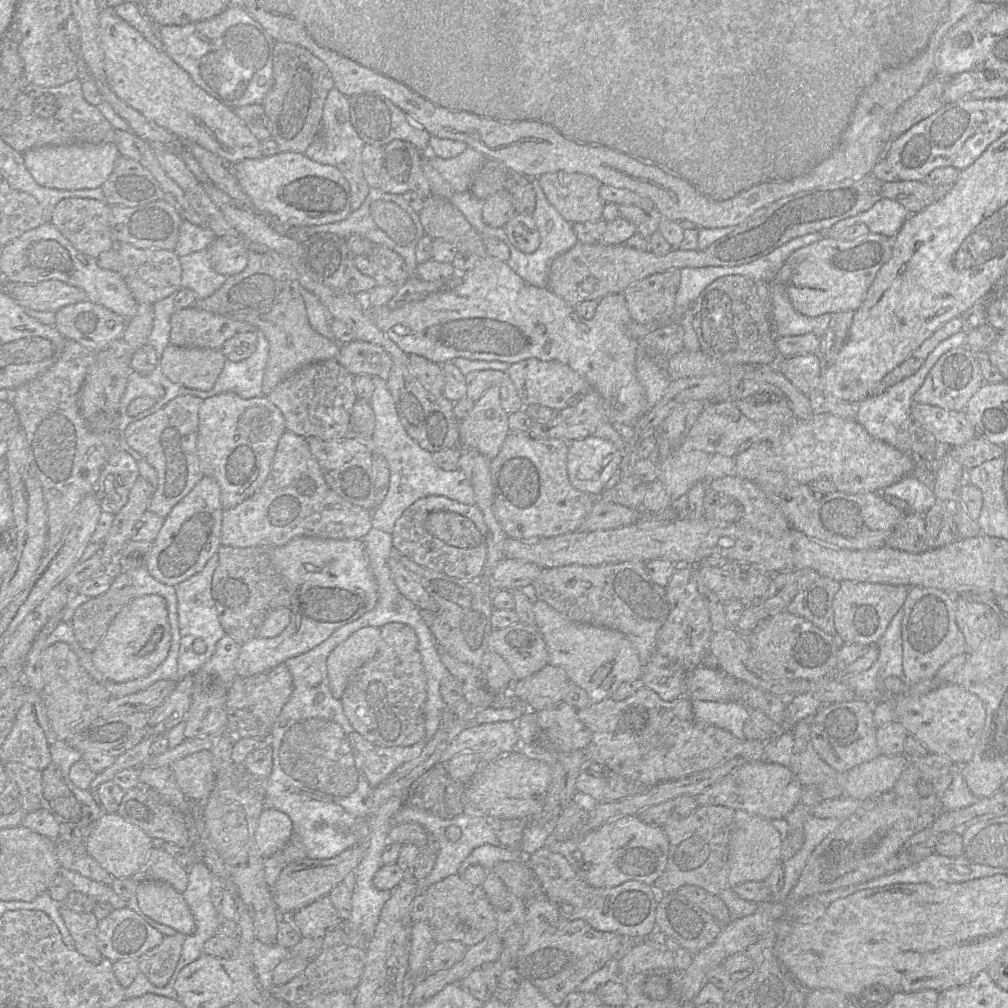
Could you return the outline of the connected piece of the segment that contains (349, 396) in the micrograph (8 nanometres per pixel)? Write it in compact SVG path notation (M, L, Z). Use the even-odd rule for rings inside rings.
M336 359L318 361L298 368L265 397L282 412L286 431L303 438L340 440L347 436L350 412L357 399L353 380Z

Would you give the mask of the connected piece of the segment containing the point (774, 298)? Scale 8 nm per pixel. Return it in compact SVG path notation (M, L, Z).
M770 283L769 306L776 338L809 333L823 338L832 318L830 313L809 317L797 312L783 284Z

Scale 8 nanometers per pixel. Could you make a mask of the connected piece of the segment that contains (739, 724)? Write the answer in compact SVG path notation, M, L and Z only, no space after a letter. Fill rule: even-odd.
M691 700L693 720L696 724L714 725L732 733L740 740L747 740L743 726L749 719L750 709L739 701Z

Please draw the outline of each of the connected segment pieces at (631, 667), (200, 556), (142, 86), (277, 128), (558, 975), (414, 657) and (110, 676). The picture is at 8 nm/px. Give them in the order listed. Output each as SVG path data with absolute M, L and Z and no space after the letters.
M541 600L533 603L533 611L535 626L547 646L549 663L560 667L570 682L582 688L590 704L611 698L623 682L641 678L642 666L637 652L621 632L573 622Z
M204 476L164 518L146 563L149 574L161 583L176 586L200 572L221 546L223 510L218 483Z
M101 9L99 34L104 51L106 81L112 91L127 105L141 113L148 121L168 130L182 142L194 142L234 165L244 159L262 157L260 141L250 132L233 109L199 87L190 75L176 64L162 49L155 48L137 30L120 18L114 9Z
M275 42L273 47L273 85L266 94L266 96L264 97L261 106L264 108L264 111L270 120L271 139L273 139L277 143L280 151L296 152L296 153L304 153L306 151L306 149L318 135L322 118L323 105L327 97L327 94L333 87L334 87L333 79L328 68L321 60L315 57L310 51L298 45L283 42Z
M544 892L526 902L525 940L517 956L516 969L554 1005L559 1006L590 975L613 961L625 938L601 932L586 921L569 921L551 904Z
M400 622L387 623L380 628L380 632L377 653L352 677L341 697L341 703L350 724L369 742L387 747L412 746L425 737L427 680L418 651L418 639L410 626Z
M149 594L134 598L123 607L92 652L92 659L106 679L122 683L153 672L166 659L170 645L171 629L166 601L157 594Z

